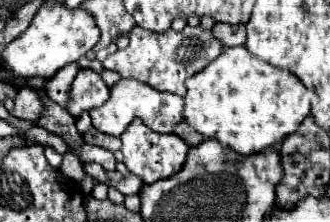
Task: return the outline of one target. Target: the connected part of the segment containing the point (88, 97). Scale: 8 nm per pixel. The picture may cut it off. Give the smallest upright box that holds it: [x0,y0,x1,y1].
[66,68,110,118]

